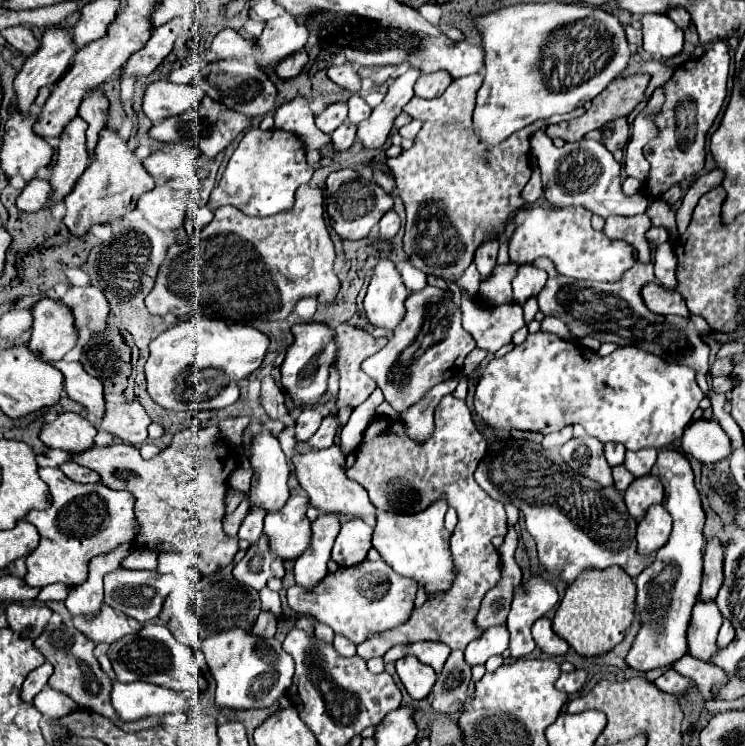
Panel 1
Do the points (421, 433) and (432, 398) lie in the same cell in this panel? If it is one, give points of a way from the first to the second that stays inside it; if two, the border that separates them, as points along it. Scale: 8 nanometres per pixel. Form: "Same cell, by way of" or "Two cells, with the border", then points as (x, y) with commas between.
Same cell, by way of (427, 416)

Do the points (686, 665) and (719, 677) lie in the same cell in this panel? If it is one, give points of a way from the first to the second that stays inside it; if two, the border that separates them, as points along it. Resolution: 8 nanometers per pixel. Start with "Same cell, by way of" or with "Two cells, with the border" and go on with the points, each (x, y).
Same cell, by way of (703, 668)

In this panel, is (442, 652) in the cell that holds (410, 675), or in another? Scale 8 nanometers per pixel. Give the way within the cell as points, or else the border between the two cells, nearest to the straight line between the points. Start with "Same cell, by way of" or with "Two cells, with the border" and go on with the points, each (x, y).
Two cells, with the border (396, 663), (400, 658), (404, 658), (404, 656), (415, 656), (420, 662), (431, 666), (437, 675)

